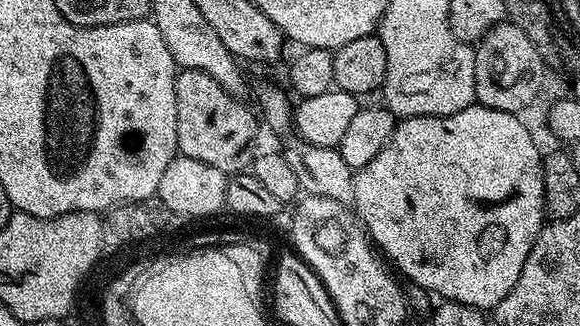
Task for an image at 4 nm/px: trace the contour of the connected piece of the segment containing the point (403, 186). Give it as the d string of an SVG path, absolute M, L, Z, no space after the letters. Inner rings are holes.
M481 103L470 104L465 110L457 110L452 116L409 116L396 123L389 142L364 168L354 173L355 194L353 197L353 212L361 221L374 247L392 265L396 264L408 277L410 283L421 286L428 294L434 294L443 300L456 300L480 310L493 310L509 290L513 290L513 282L521 278L521 270L525 266L525 258L529 258L529 250L539 237L545 223L543 207L543 162L541 151L535 145L531 132L519 121L520 117L513 112L493 110Z

